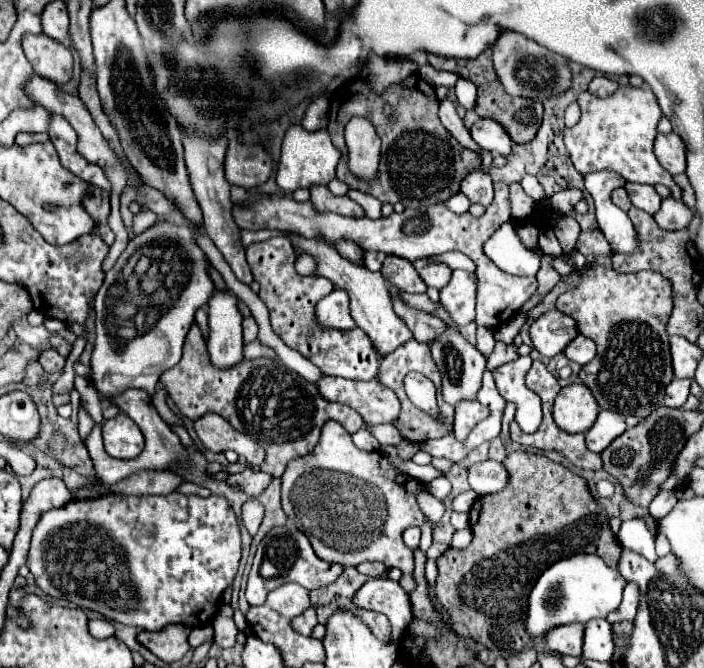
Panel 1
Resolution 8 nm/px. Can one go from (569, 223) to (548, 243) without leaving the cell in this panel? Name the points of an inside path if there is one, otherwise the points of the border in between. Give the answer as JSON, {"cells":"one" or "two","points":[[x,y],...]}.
{"cells":"two","points":[[554,229],[556,238],[558,238],[558,240],[560,241],[560,246],[562,247],[563,253]]}

